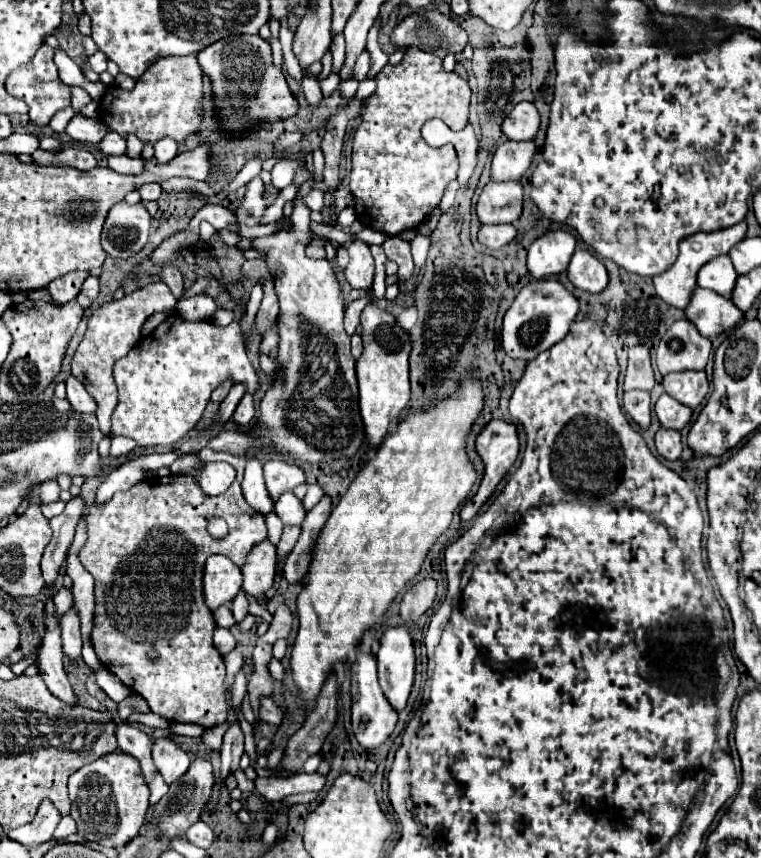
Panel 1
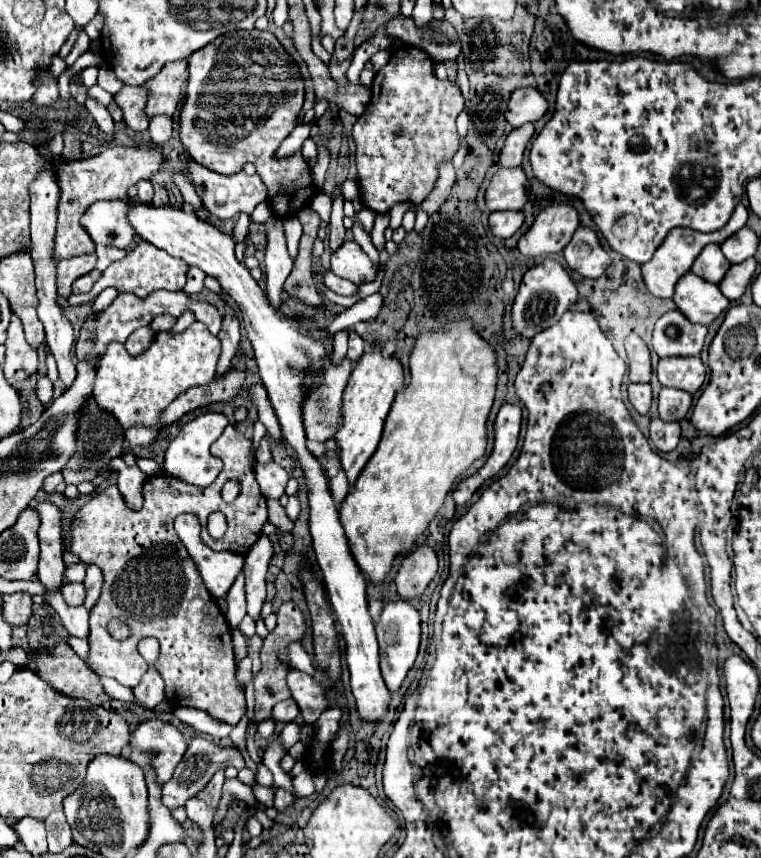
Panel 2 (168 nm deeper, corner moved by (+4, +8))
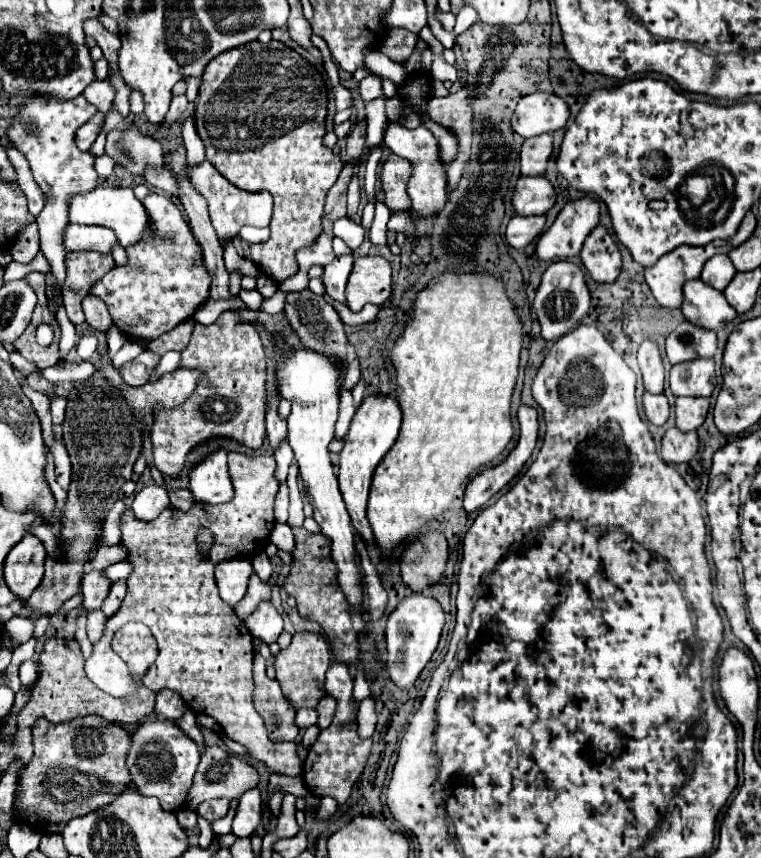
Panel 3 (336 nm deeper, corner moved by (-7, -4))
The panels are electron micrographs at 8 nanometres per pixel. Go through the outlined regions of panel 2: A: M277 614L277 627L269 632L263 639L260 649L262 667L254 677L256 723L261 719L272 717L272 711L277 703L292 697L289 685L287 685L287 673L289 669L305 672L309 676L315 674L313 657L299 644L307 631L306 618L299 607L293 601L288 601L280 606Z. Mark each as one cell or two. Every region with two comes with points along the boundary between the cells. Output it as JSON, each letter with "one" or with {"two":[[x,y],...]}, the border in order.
{"A":{"two":[[298,644],[293,641],[287,647],[285,658],[292,668]]}}

